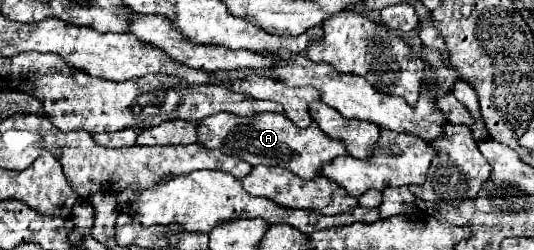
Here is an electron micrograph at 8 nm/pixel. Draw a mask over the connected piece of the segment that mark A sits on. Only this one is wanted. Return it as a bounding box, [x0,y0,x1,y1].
[198,113,346,177]

